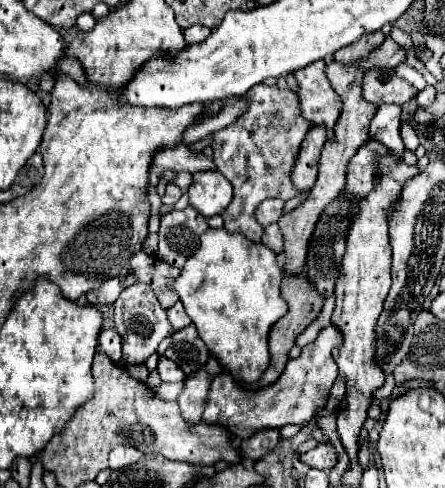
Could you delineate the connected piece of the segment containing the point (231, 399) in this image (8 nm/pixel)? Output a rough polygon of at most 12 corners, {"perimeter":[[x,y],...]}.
{"perimeter":[[329,324],[277,382],[211,380],[205,424],[237,438],[305,424],[337,378]]}

